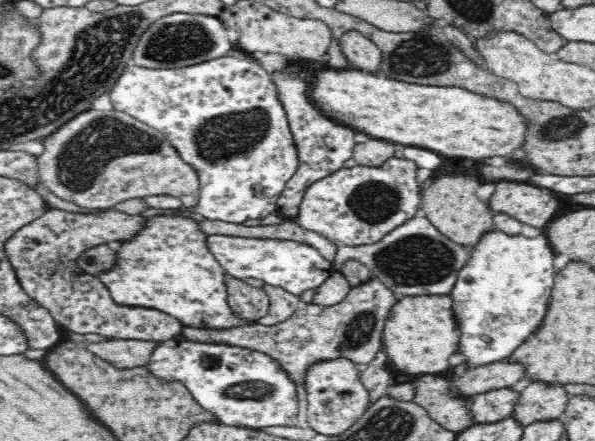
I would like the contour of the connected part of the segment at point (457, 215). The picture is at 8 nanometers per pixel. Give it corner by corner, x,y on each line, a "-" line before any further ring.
457,170
437,174
433,176
431,182
422,184
420,213
424,214
437,230
451,241
473,248
480,241
483,233
496,228
489,204
475,194
479,184
481,180
477,176

